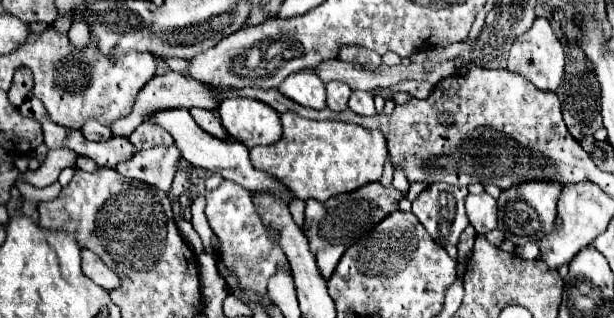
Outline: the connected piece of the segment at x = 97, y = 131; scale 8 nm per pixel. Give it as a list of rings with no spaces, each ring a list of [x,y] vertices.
[[[95,118],[85,120],[79,130],[81,130],[81,134],[83,134],[87,140],[99,142],[99,140],[107,140],[107,138],[109,138],[109,136],[105,136],[105,126],[103,126],[101,122],[97,122]]]

